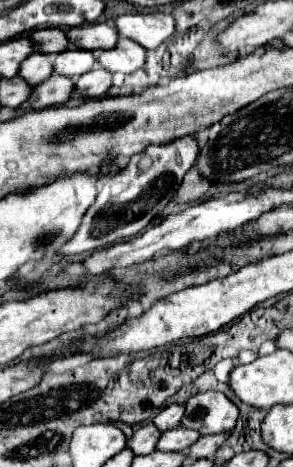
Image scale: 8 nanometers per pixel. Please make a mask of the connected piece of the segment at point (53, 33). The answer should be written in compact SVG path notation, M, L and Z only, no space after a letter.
M39 28L31 34L31 40L43 54L59 54L71 46L61 28Z

